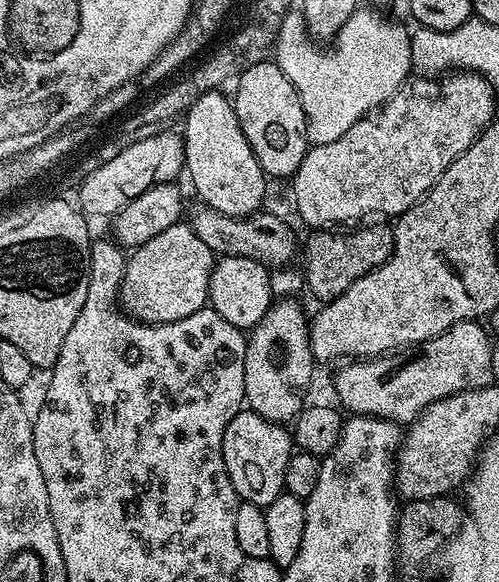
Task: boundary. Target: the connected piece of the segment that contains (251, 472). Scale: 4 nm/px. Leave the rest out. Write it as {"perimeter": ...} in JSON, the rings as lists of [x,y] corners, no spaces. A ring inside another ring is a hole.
{"perimeter":[[[250,411],[237,413],[223,431],[223,463],[241,501],[270,505],[285,488],[287,459],[294,452],[293,434],[284,424],[269,422]]]}

